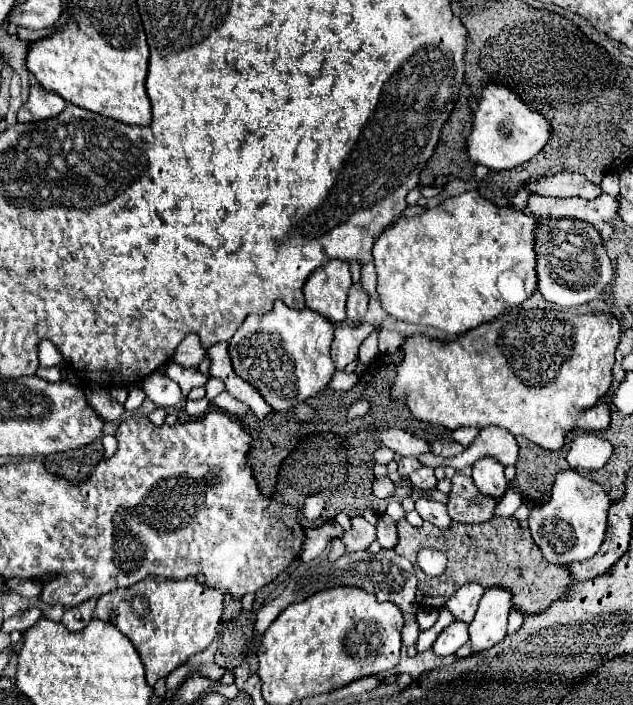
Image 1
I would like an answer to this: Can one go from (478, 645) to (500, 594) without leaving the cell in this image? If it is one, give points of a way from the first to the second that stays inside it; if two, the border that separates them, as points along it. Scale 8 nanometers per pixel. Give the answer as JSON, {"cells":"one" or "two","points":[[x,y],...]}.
{"cells":"one","points":[[484,633]]}

